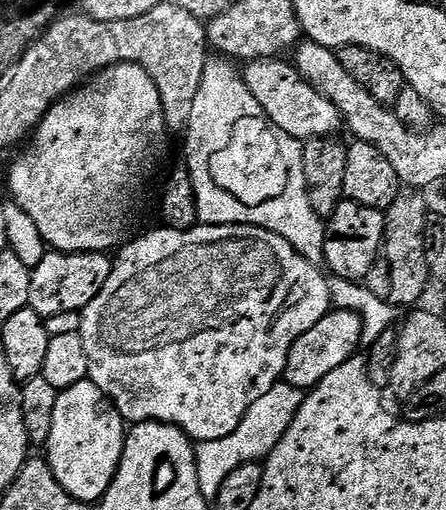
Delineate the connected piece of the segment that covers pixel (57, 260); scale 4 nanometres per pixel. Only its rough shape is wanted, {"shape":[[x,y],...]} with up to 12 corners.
{"shape":[[48,250],[29,306],[82,312],[113,263],[103,253]]}

